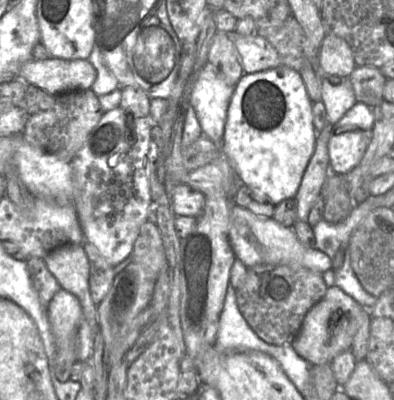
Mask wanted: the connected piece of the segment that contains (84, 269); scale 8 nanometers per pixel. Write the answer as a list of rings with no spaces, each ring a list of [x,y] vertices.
[[[68,244],[58,247],[46,255],[44,260],[47,268],[57,279],[61,288],[78,298],[82,307],[83,319],[88,322],[96,335],[99,331],[97,305],[93,302],[89,291],[89,262],[83,244]]]

